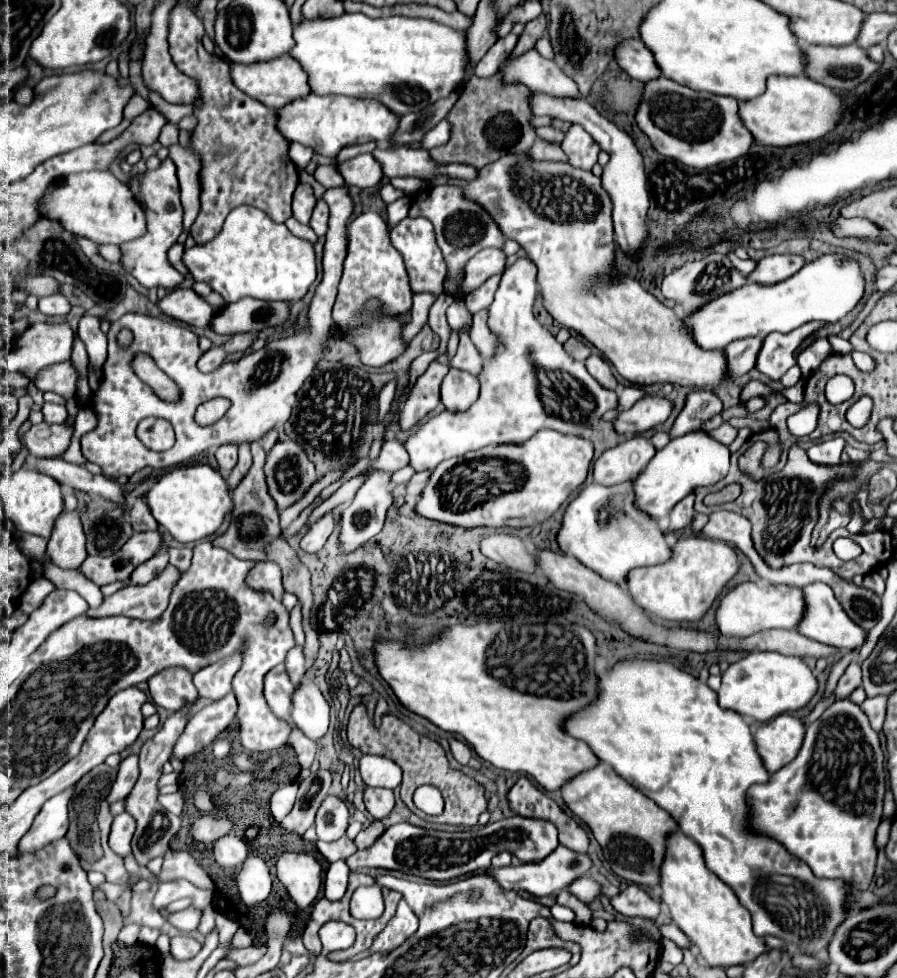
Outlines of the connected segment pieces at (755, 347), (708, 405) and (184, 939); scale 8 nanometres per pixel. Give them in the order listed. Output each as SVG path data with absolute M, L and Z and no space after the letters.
M756 336L734 340L724 348L728 356L728 374L732 376L732 380L756 368L756 356L760 348L762 348L762 338L756 338Z
M694 390L686 398L686 406L678 414L678 418L670 430L670 438L678 438L692 430L700 430L706 420L710 420L716 414L722 414L722 410L724 410L724 406L716 398L716 394L712 394L708 390Z
M176 936L170 940L170 952L176 960L190 960L200 952L200 942L196 942L190 936Z

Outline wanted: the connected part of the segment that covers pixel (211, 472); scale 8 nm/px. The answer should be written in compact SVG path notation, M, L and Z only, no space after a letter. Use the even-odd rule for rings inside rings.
M192 464L174 468L164 474L156 482L156 486L146 494L146 498L156 522L164 530L168 530L178 542L188 544L214 534L222 526L226 514L232 512L230 492L232 490L228 488L226 480L210 464Z

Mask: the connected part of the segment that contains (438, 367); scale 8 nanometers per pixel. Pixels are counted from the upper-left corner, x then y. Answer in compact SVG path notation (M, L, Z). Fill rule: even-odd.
M432 362L428 370L412 386L412 394L406 400L406 406L398 418L398 430L410 432L420 420L424 420L440 402L440 384L448 374L448 366Z

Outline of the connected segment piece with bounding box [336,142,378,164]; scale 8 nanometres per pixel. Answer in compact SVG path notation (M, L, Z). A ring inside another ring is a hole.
M370 142L370 144L358 144L358 146L348 146L348 148L344 148L344 150L336 156L336 162L342 164L344 160L352 160L352 158L364 154L364 152L372 152L374 148L378 148L376 142Z

